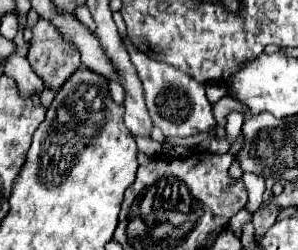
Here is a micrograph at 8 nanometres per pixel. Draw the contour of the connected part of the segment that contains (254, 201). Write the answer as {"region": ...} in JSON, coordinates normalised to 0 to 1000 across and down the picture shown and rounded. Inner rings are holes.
{"region":[[[815,696],[815,728],[842,728],[829,736],[829,760],[836,760],[836,808],[829,808],[829,840],[836,848],[856,848],[869,832],[869,816],[883,808],[883,760],[889,760],[889,736],[883,736],[883,712],[869,696]]]}

